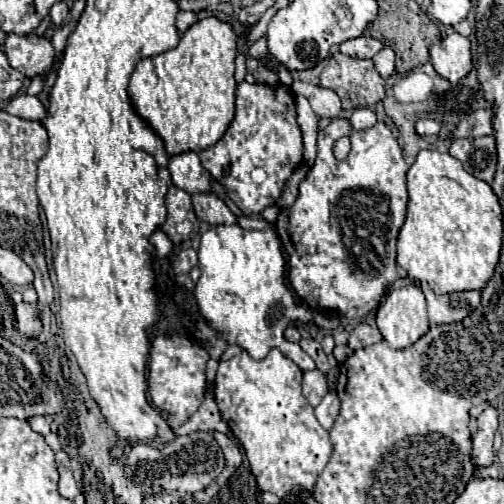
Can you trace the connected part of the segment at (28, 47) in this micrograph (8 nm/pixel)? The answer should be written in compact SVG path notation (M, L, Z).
M7 34L3 50L9 58L9 64L29 78L45 76L51 70L55 58L51 40L35 34L31 36Z

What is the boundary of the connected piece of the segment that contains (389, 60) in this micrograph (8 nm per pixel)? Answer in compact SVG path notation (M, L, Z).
M385 46L377 56L373 56L373 64L383 78L393 76L395 74L395 52L389 46Z

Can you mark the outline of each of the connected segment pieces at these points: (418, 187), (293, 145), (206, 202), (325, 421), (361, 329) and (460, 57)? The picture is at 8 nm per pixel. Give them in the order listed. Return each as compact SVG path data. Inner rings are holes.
M421 150L417 154L415 164L407 172L407 188L409 188L407 220L397 240L397 264L405 268L411 278L419 282L425 280L435 294L483 290L495 272L503 242L501 204L493 188L487 182L465 172L465 168L457 158L437 150Z
M241 82L235 92L235 118L221 140L199 152L201 164L221 182L245 216L273 206L293 170L303 162L303 138L295 118L295 98L285 86Z
M213 192L193 194L193 208L195 208L197 218L205 220L209 224L237 224L235 214Z
M329 392L329 394L323 398L323 402L315 408L315 416L317 416L319 424L321 424L325 430L331 430L335 418L337 418L337 414L339 414L339 406L341 406L341 402L339 402L337 394L335 394L335 392Z
M361 322L353 332L351 332L351 338L349 338L349 348L351 350L357 350L357 348L365 348L365 346L371 346L375 342L383 340L383 336L379 334L377 328Z
M457 32L435 42L429 48L429 54L431 54L431 64L435 66L437 74L447 78L449 82L459 82L473 68L471 42L469 42L469 38L465 38Z

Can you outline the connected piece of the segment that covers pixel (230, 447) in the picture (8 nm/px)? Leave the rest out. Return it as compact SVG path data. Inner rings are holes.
M213 430L213 436L217 440L217 444L223 448L223 454L225 454L225 460L229 466L239 466L241 464L241 452L239 452L239 446L233 438L229 438L227 434L221 434L217 430Z

